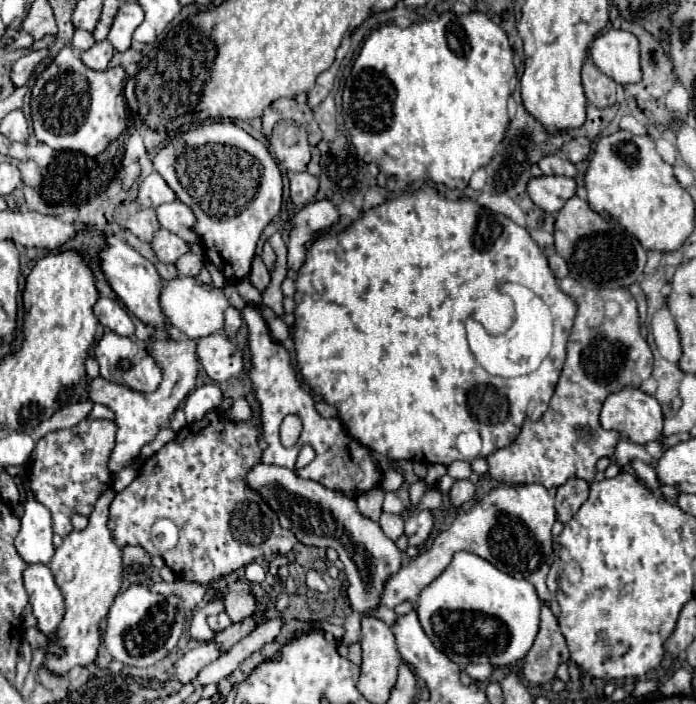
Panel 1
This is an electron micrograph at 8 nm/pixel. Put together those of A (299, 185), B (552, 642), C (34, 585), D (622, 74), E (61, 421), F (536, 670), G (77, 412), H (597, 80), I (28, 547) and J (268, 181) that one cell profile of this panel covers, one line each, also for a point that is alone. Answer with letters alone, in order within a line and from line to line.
A
B F
C
D
E G
H
I
J

